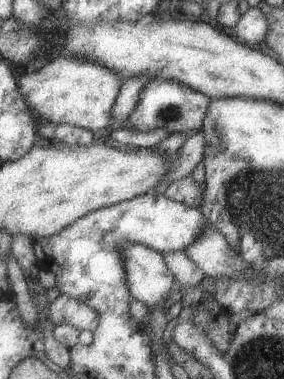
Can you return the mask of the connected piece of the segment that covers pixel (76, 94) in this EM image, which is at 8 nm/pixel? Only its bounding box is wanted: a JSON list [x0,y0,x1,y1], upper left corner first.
[20,56,124,132]

